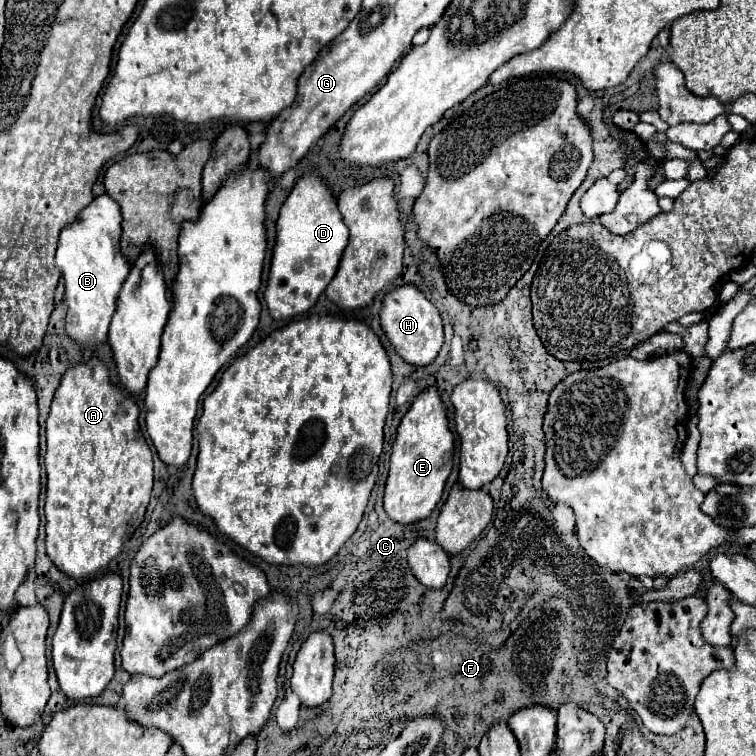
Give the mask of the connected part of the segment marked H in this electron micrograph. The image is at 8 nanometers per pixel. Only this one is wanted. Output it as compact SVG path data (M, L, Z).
M416 284L396 286L384 296L382 310L380 310L380 322L390 344L396 348L396 352L414 366L430 364L438 356L444 344L442 316L438 308L418 290Z

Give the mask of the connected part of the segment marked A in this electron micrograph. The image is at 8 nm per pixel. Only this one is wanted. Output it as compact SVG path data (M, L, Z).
M100 358L72 364L56 388L46 420L46 550L52 562L74 578L106 568L144 518L152 492L152 452L140 432L138 416L132 394L110 382L108 366Z

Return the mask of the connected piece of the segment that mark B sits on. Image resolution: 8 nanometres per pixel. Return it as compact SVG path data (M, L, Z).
M96 196L78 218L64 226L56 250L56 266L62 270L66 282L66 330L70 338L84 348L96 350L108 336L108 326L116 310L116 298L128 276L130 262L120 250L122 214L118 204L108 196Z

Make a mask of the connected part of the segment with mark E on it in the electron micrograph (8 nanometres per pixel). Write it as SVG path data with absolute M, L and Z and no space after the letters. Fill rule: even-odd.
M430 386L416 396L396 432L396 442L390 456L390 474L384 492L384 510L388 516L400 524L412 524L428 518L442 498L446 478L452 472L452 458L454 436L448 428L446 406L438 388Z

